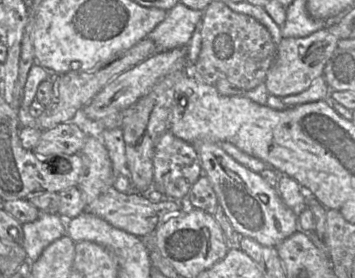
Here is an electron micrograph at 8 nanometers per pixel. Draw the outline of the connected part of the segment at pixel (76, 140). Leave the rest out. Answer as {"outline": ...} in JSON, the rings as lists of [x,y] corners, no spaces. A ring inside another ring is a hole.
{"outline":[[[67,122],[42,132],[36,147],[32,150],[43,162],[53,158],[79,154],[87,134],[75,123]]]}

